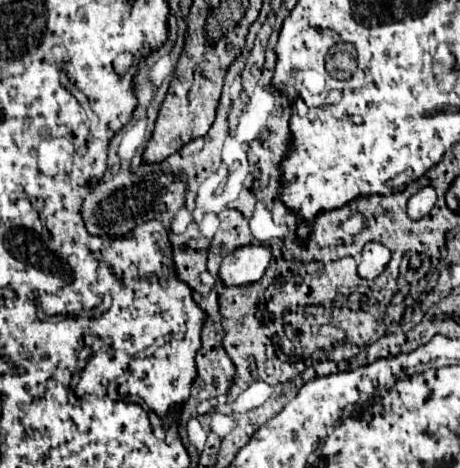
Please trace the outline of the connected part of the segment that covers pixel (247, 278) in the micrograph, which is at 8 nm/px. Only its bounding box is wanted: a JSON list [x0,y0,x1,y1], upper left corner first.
[219,245,271,285]

